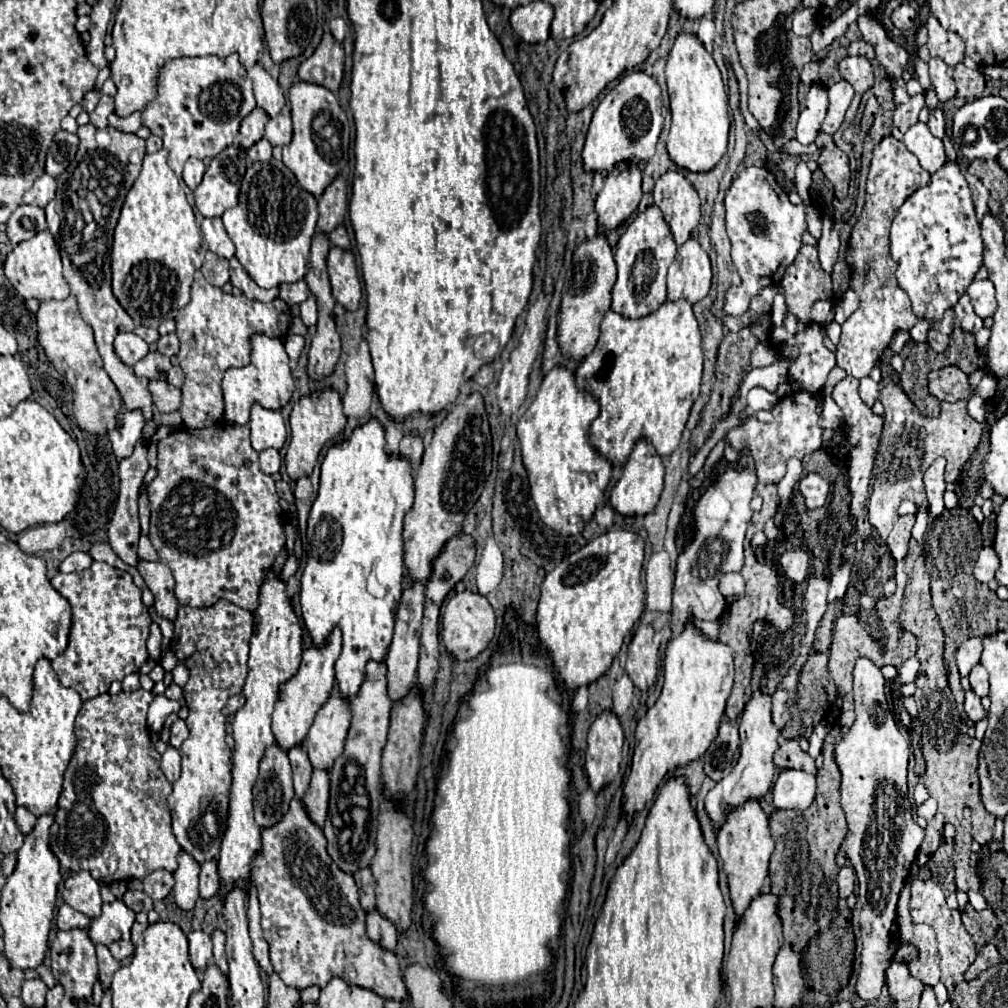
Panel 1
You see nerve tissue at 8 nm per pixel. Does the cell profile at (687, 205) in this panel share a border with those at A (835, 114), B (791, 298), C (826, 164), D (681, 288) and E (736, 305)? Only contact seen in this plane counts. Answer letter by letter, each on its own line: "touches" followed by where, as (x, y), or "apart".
A: apart
B: apart
C: apart
D: touches (686, 240)
E: apart

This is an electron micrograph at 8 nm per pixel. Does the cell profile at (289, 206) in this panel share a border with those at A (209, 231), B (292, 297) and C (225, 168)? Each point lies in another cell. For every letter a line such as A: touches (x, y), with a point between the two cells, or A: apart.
A: touches (228, 235)
B: touches (290, 282)
C: touches (239, 191)

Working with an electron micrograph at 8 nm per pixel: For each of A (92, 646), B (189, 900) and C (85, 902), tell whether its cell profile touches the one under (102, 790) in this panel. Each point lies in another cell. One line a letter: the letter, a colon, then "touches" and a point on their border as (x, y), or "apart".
A: touches (96, 696)
B: touches (177, 862)
C: touches (88, 872)

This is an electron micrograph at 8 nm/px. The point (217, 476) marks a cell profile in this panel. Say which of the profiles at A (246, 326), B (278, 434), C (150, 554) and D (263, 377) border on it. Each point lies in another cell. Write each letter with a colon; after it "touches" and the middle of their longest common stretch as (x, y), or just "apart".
A: touches (202, 428)
B: touches (251, 439)
C: touches (153, 546)
D: touches (234, 423)

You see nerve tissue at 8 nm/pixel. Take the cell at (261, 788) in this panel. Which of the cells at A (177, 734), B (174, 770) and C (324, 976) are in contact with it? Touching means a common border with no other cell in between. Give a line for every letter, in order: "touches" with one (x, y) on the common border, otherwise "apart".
A: apart
B: apart
C: touches (282, 817)

